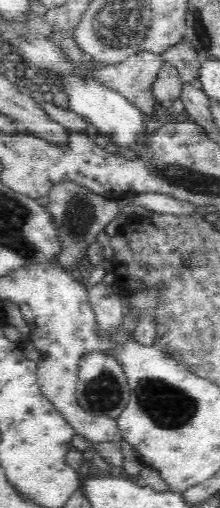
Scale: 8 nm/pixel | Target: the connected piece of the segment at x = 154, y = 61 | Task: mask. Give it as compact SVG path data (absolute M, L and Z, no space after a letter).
M141 51L128 56L123 62L115 65L105 65L99 61L94 64L92 78L99 82L100 86L109 87L112 91L119 92L127 102L143 111L147 116L155 117L153 105L157 102L153 93L153 84L158 78L159 71L163 68L162 55L151 51Z

